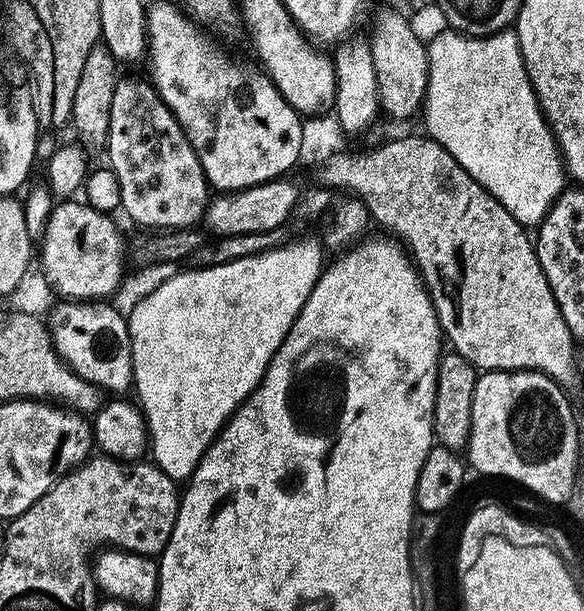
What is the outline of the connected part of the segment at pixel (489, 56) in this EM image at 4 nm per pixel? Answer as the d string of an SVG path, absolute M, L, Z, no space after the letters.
M445 30L433 41L429 41L430 50L430 77L428 78L428 90L426 91L426 103L424 105L424 117L426 116L425 135L435 142L439 143L444 150L448 150L452 154L452 158L456 160L488 192L499 202L504 209L512 214L512 218L516 222L523 225L527 230L537 229L546 221L546 215L552 210L552 206L562 197L562 193L568 188L568 173L565 163L562 159L561 152L558 151L558 140L554 136L554 131L550 129L550 124L546 120L546 116L542 113L542 107L538 101L536 90L530 81L530 75L526 69L524 62L524 54L522 47L518 41L518 33L514 30L499 32L496 36L488 36L485 38L475 38L467 36L461 32L453 30Z

